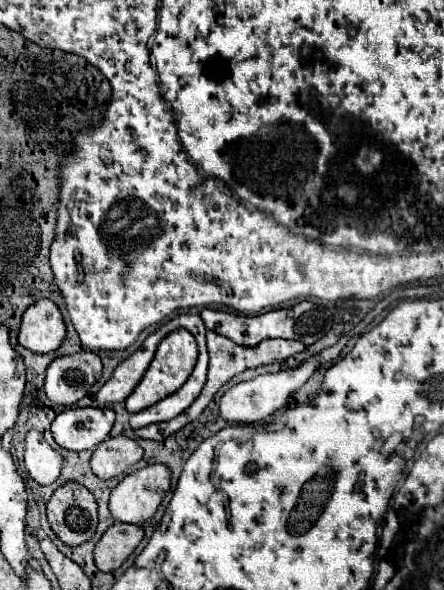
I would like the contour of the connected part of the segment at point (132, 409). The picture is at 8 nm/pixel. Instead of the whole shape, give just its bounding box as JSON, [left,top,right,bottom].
[125,329,197,413]

